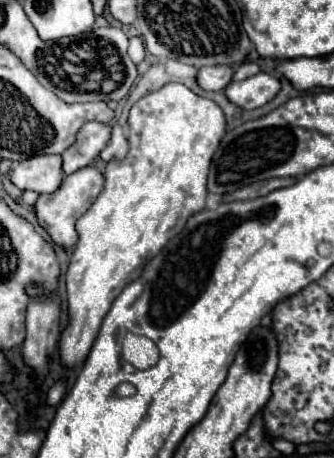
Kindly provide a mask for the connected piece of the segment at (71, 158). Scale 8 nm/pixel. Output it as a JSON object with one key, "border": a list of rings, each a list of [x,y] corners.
{"border":[[[88,122],[80,128],[76,142],[62,154],[62,174],[74,174],[76,170],[94,162],[100,150],[110,138],[110,126],[100,122]]]}

